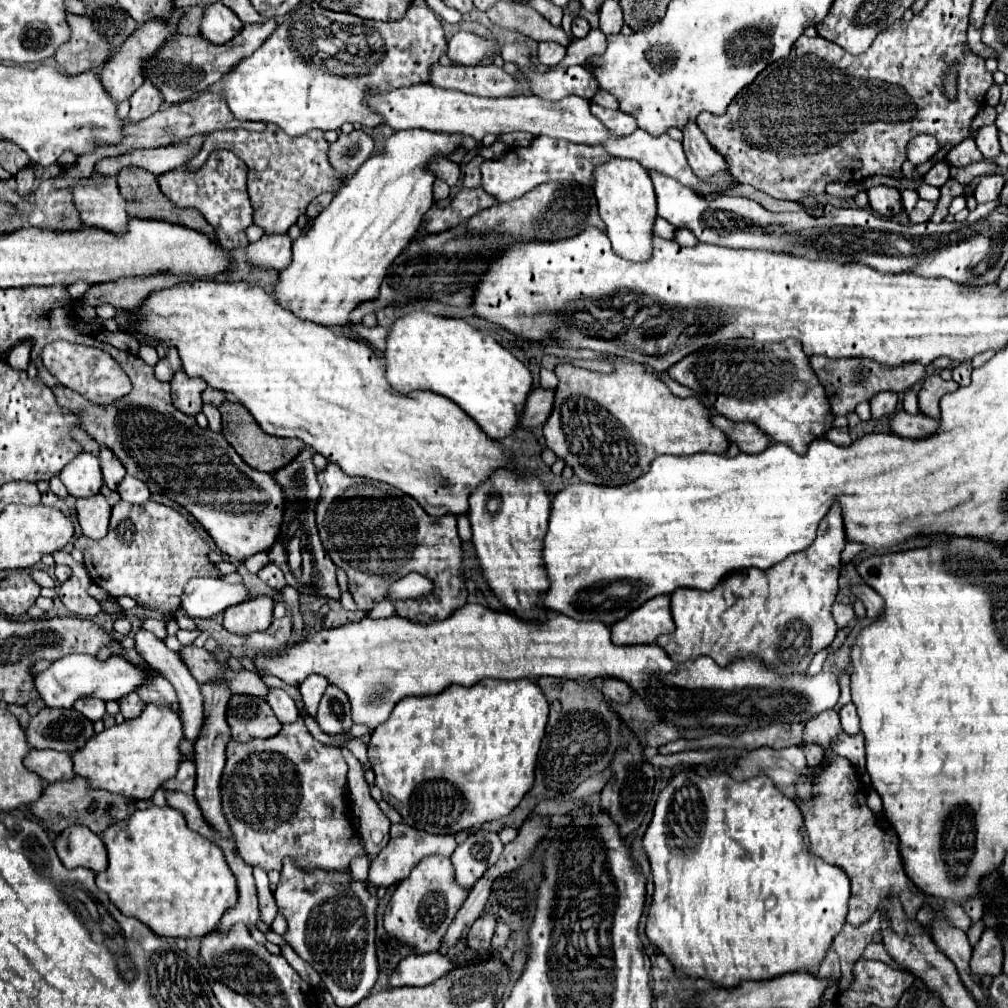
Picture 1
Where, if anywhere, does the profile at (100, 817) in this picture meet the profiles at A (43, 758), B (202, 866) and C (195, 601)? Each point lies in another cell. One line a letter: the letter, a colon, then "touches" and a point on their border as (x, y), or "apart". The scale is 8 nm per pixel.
A: touches (59, 780)
B: touches (117, 820)
C: apart

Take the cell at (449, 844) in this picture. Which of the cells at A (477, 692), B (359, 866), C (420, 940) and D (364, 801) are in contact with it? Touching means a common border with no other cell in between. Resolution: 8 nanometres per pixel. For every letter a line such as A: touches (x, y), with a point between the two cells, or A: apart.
A: touches (424, 831)
B: touches (368, 872)
C: touches (421, 862)
D: touches (384, 845)

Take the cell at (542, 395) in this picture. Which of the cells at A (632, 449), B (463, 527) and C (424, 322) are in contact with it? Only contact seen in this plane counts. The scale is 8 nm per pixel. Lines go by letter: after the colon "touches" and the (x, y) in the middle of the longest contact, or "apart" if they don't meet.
A: touches (552, 409)
B: apart
C: touches (525, 406)

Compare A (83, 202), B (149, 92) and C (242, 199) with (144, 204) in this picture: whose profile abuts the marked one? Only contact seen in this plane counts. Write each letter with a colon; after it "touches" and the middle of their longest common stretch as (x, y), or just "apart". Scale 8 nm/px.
A: touches (121, 195)
B: apart
C: touches (186, 206)

